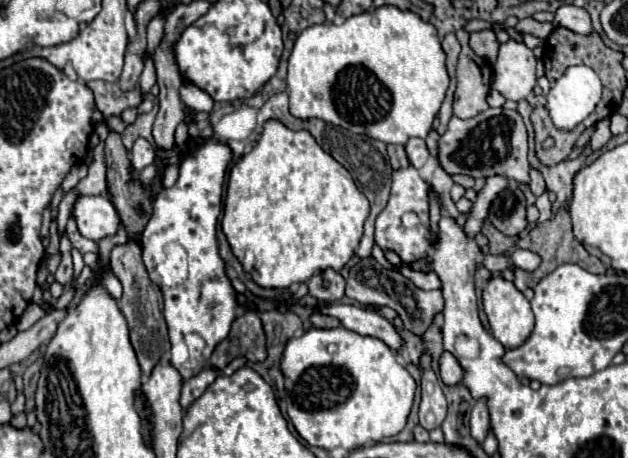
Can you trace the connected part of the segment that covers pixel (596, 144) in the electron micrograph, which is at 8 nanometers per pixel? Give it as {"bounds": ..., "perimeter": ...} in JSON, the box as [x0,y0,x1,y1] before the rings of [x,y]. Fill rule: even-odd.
{"bounds":[590,120,612,152],"perimeter":[[[600,120],[598,124],[596,124],[596,130],[594,130],[594,134],[592,134],[592,138],[590,138],[590,148],[592,148],[592,152],[596,152],[596,150],[600,150],[602,146],[606,146],[606,142],[612,138],[612,134],[610,134],[610,130],[608,130],[608,120]]]}

